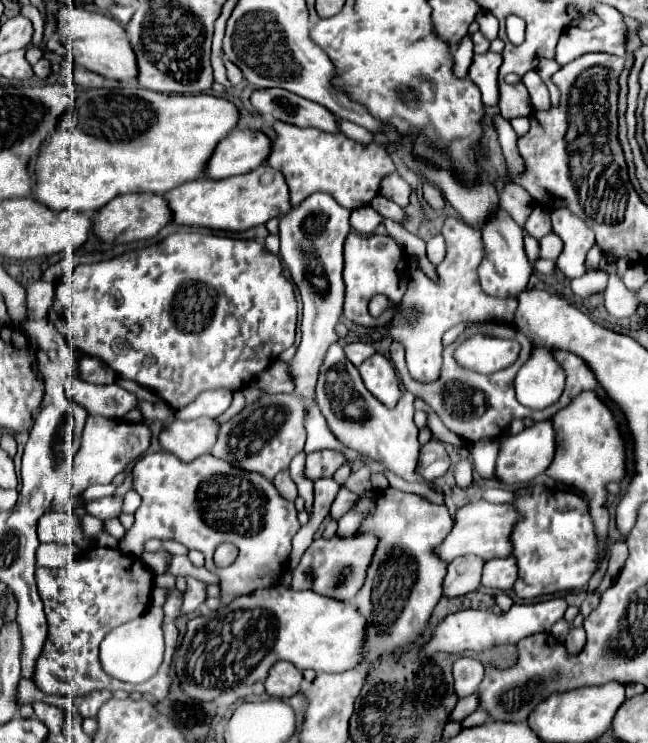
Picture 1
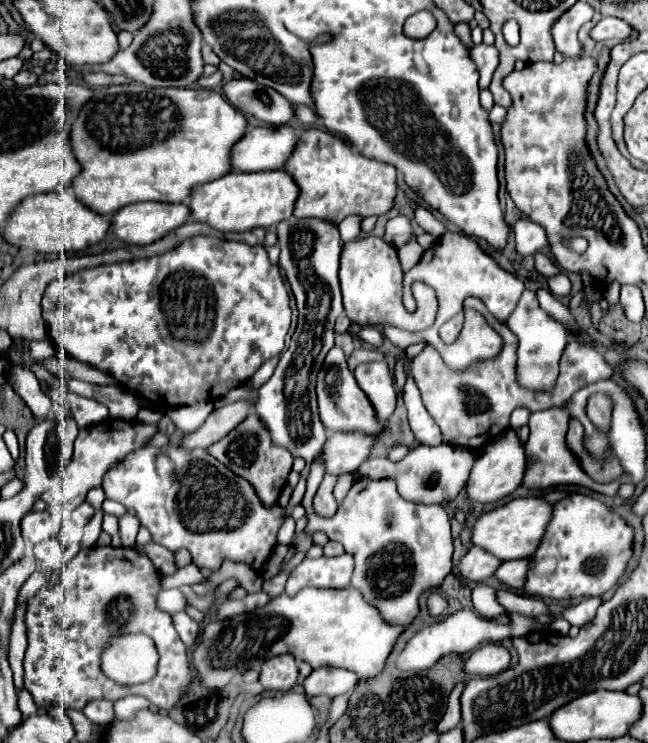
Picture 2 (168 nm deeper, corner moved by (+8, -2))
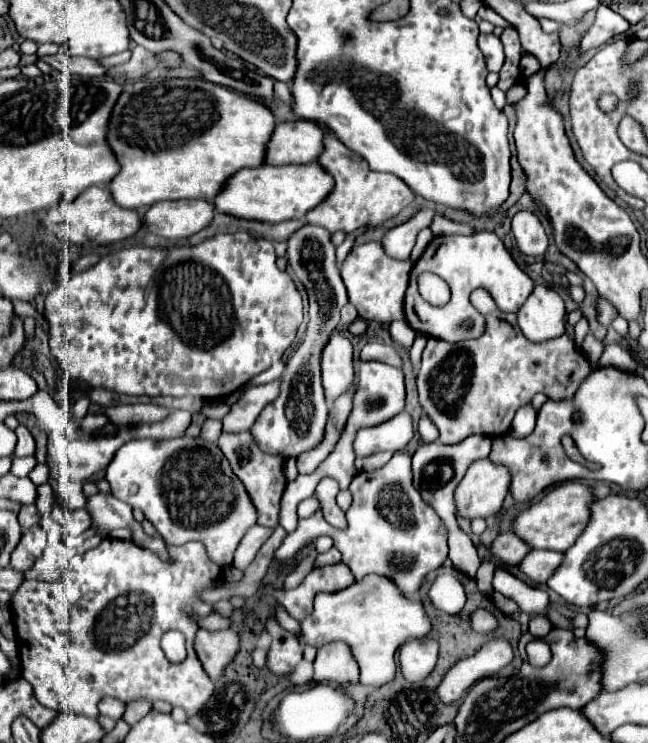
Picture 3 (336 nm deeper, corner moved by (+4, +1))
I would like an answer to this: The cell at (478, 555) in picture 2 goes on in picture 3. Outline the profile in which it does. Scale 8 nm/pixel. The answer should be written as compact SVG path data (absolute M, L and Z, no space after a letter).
M501 533L491 543L489 553L491 553L491 559L497 561L497 565L511 567L511 565L517 565L529 553L529 549L513 533Z

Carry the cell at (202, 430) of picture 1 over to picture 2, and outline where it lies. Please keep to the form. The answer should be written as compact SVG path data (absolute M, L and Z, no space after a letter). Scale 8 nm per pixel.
M237 400L233 404L215 408L209 414L207 422L197 432L185 434L181 446L185 446L185 448L209 448L213 442L227 436L227 432L231 432L231 428L237 428L237 424L241 424L247 418L249 410L251 410L249 400Z

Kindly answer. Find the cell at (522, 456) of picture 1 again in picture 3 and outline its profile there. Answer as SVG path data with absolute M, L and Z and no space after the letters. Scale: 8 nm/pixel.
M491 459L471 463L467 475L455 491L457 513L467 519L495 515L509 493L509 483L511 473L505 465L493 463Z

